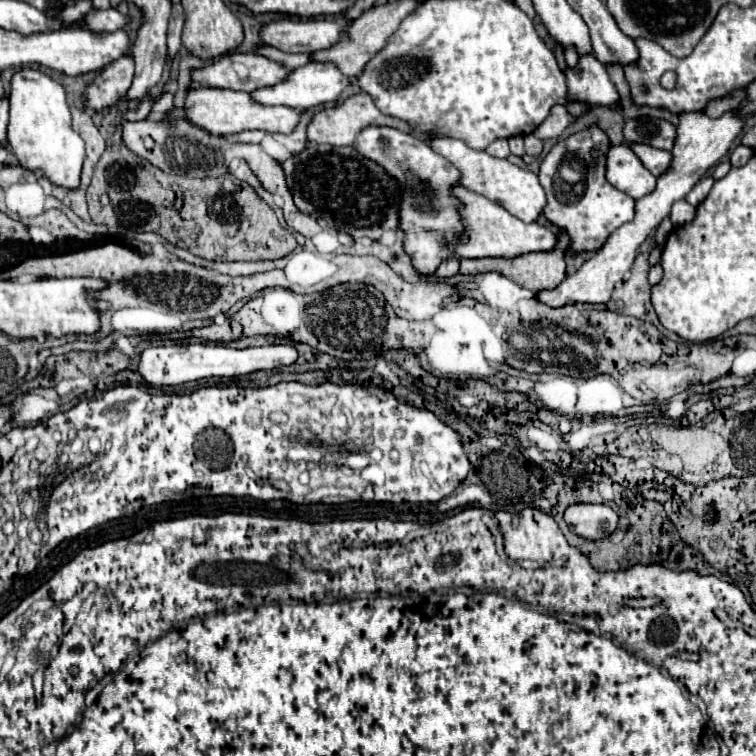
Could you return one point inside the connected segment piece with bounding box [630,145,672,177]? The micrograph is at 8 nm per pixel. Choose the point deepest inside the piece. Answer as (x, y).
(657, 162)

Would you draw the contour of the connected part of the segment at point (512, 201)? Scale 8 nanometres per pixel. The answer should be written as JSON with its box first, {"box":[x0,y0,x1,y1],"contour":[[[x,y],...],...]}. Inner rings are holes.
{"box":[430,137,546,223],"contour":[[[450,137],[432,139],[430,147],[462,171],[462,185],[466,189],[476,191],[476,193],[500,203],[506,211],[510,211],[514,217],[522,219],[524,223],[536,221],[540,217],[542,209],[546,207],[546,193],[544,193],[536,173],[532,173],[528,169],[520,169],[518,165],[512,165],[508,159],[490,157],[486,151],[472,149],[460,139],[450,139]]]}

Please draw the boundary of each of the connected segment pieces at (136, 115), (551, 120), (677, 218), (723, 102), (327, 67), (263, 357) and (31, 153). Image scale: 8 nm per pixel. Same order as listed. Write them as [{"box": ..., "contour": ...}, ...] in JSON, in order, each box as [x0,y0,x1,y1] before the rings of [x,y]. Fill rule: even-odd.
[{"box":[124,99,154,121],"contour":[[[142,99],[142,101],[138,103],[136,111],[128,111],[128,113],[124,115],[124,119],[126,119],[126,121],[142,121],[142,119],[146,119],[146,117],[150,115],[152,105],[154,105],[152,99]]]},{"box":[534,105,572,139],"contour":[[[556,105],[552,107],[548,119],[544,119],[544,123],[540,123],[540,127],[534,131],[534,135],[538,139],[552,139],[552,137],[560,137],[560,133],[572,123],[572,115],[568,113],[566,105]]]},{"box":[670,199,696,227],"contour":[[[684,199],[676,201],[672,205],[672,213],[670,213],[670,221],[674,223],[674,227],[680,227],[684,223],[690,223],[696,217],[696,207],[692,207],[690,203],[686,203]]]},{"box":[704,89,746,117],"contour":[[[746,89],[744,91],[736,91],[736,95],[732,95],[732,99],[712,99],[712,103],[708,103],[708,107],[704,109],[704,113],[708,117],[720,117],[730,109],[736,109],[742,99],[746,97]]]},{"box":[252,61,350,111],"contour":[[[312,61],[300,69],[294,69],[284,83],[252,91],[252,97],[254,97],[254,101],[258,101],[262,105],[288,105],[288,107],[304,111],[304,109],[310,109],[310,107],[316,107],[316,105],[322,105],[328,101],[338,101],[340,93],[348,85],[350,85],[350,77],[342,75],[334,63]]]},{"box":[138,343,298,385],"contour":[[[192,343],[170,347],[148,347],[140,357],[138,371],[152,385],[182,385],[204,377],[236,377],[260,369],[276,369],[292,365],[298,353],[292,345],[266,345],[250,349],[232,349],[222,343]]]},{"box":[8,69,84,189],"contour":[[[22,69],[12,77],[8,143],[24,169],[42,171],[50,183],[64,189],[76,189],[80,185],[84,141],[72,129],[64,87],[48,75],[34,69]]]}]

